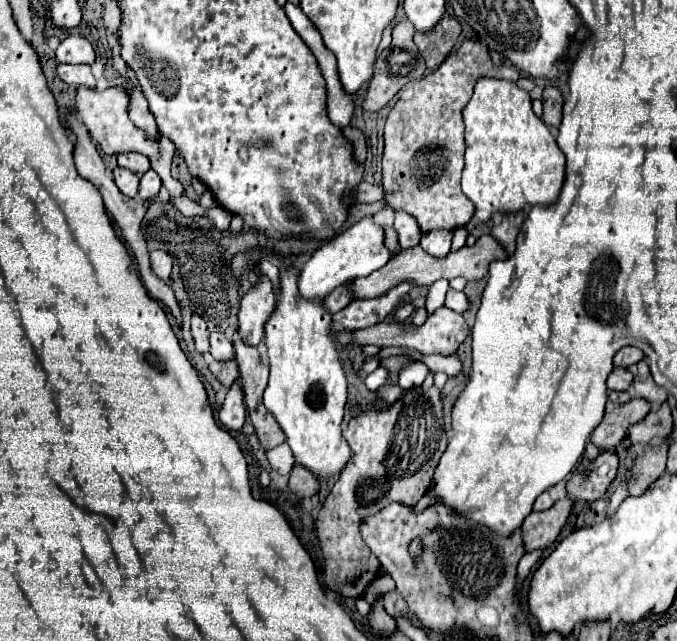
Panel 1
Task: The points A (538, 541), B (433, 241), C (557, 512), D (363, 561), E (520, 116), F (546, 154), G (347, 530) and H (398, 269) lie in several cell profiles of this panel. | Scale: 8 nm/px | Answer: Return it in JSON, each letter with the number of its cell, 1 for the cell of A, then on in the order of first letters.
{"A":1,"B":2,"C":1,"D":3,"E":4,"F":4,"G":3,"H":5}

